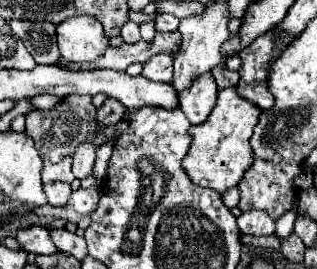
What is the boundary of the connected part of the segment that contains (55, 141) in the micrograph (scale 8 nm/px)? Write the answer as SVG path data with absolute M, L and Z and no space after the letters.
M66 96L62 98L54 108L50 110L32 110L26 114L26 134L30 134L36 142L36 150L40 154L40 158L44 160L44 168L42 168L42 182L66 182L72 184L74 174L72 174L72 158L74 152L78 148L78 144L82 142L90 142L94 144L94 148L100 148L102 144L110 142L110 140L118 140L118 136L126 130L128 120L122 120L114 126L98 126L96 120L98 108L92 104L90 96Z

